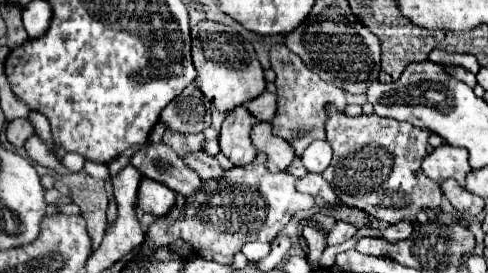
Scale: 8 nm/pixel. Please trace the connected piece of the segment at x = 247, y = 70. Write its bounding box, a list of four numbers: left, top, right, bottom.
[192,20,266,112]

